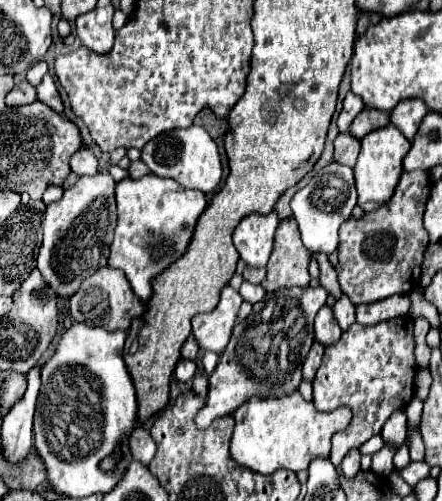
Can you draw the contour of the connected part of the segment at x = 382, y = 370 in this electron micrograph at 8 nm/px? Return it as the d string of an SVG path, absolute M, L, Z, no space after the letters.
M399 317L379 325L353 323L343 331L335 345L325 349L321 367L313 379L313 403L319 411L333 411L349 405L353 411L351 425L333 437L331 461L339 465L349 449L361 447L373 435L379 435L393 411L405 409L415 393L415 339L413 317Z

